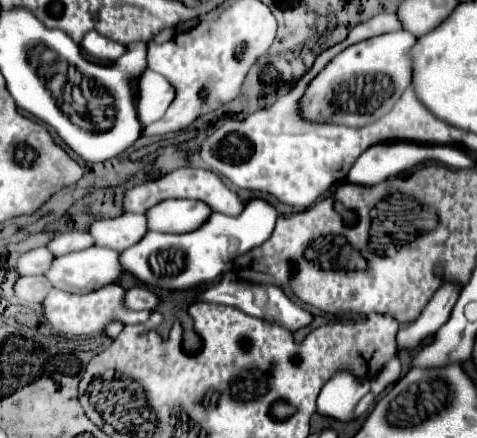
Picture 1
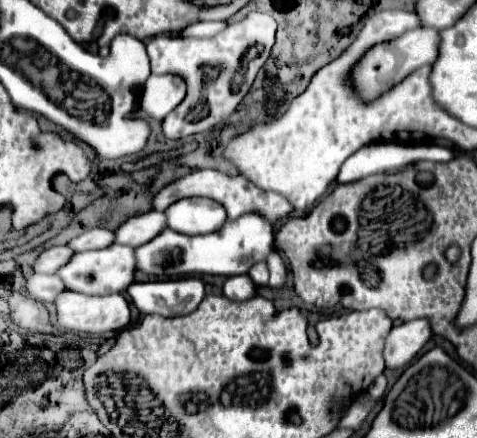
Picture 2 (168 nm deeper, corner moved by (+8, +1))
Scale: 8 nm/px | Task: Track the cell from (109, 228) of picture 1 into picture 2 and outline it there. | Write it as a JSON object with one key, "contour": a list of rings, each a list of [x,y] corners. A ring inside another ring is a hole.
{"contour":[[[160,211],[136,215],[120,225],[120,229],[116,231],[116,243],[140,247],[140,245],[152,241],[156,235],[160,235],[160,231],[164,231],[166,227],[168,227],[166,215]]]}

